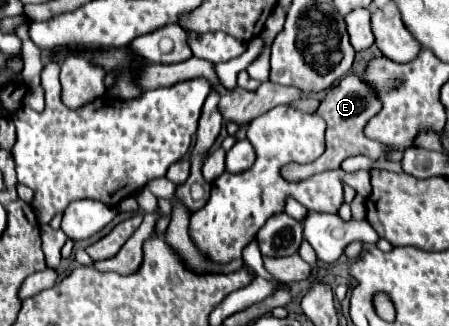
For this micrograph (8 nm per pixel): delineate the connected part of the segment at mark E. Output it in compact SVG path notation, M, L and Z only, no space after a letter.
M346 75L344 79L340 79L336 85L332 85L326 95L322 97L320 101L320 107L318 107L318 115L324 117L328 129L326 129L326 151L310 165L286 165L282 169L282 175L288 179L288 181L300 181L300 179L306 179L308 175L316 175L316 173L322 173L322 171L332 171L332 169L340 169L340 163L346 159L346 157L352 157L352 155L366 155L370 159L384 159L390 151L390 147L384 147L384 143L376 143L374 139L368 139L364 135L364 127L368 123L368 119L372 119L382 107L382 101L380 101L380 95L374 87L368 87L368 83L362 79L362 75Z

